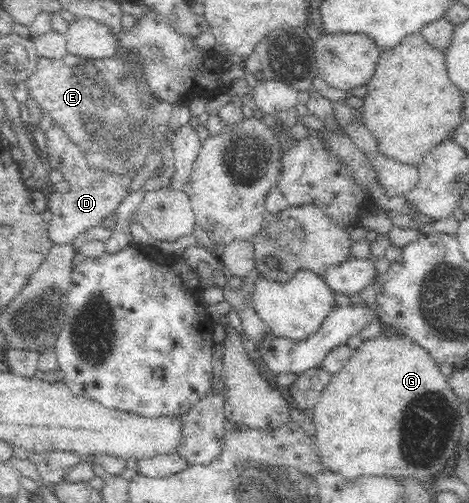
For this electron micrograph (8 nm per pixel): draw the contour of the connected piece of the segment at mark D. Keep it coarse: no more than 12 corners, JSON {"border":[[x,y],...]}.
{"border":[[53,120],[45,131],[49,169],[65,193],[47,195],[52,243],[117,220],[140,168],[91,165]]}

